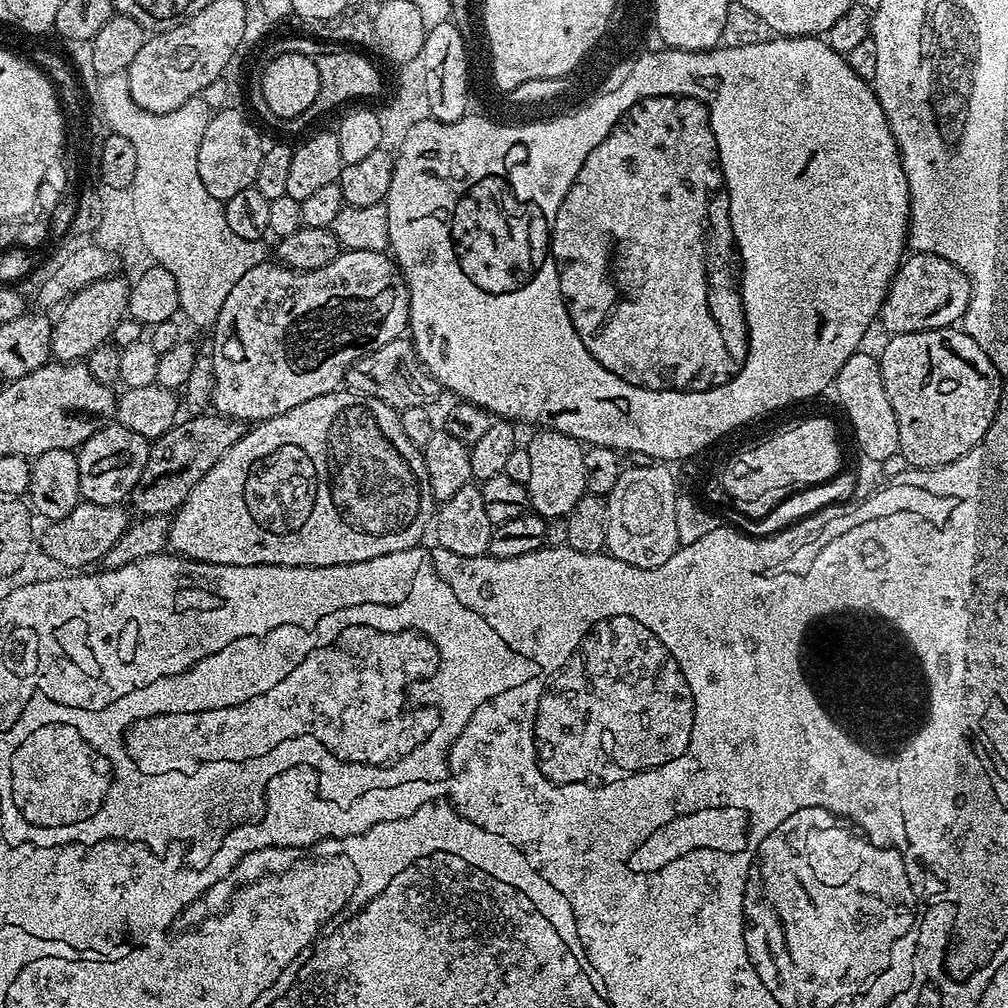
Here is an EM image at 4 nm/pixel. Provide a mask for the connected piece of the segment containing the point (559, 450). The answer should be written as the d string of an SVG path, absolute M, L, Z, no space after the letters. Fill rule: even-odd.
M540 430L537 433L537 436L526 444L531 467L530 482L526 485L531 511L545 518L567 517L570 510L574 510L574 506L578 506L580 499L588 492L585 445L561 432Z

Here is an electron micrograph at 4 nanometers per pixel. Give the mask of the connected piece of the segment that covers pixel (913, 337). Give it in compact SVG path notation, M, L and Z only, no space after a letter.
M956 326L915 332L914 334L889 335L887 339L884 349L878 352L882 386L886 386L886 398L890 398L890 407L894 410L894 418L898 418L899 452L902 454L902 458L906 458L909 469L929 468L929 470L935 470L954 462L958 458L962 458L966 454L970 454L970 450L974 450L974 446L978 446L978 442L982 442L986 430L990 430L1000 405L1000 389L1002 387L1002 381L1000 380L1002 380L1002 373L994 366L994 362L986 354L986 350L982 350L982 346L978 346L978 342L974 342L974 338L970 338L970 334L966 334Z

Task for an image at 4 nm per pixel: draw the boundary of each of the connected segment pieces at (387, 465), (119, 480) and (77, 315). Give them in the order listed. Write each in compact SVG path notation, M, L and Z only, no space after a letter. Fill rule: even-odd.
M337 390L330 394L322 394L318 398L310 398L310 402L302 402L302 406L294 406L294 410L286 410L286 414L278 414L269 420L259 421L249 427L244 437L198 481L198 486L186 494L186 502L176 509L168 525L167 547L173 553L188 557L189 560L201 560L207 564L222 566L294 566L295 568L325 568L326 566L342 566L354 562L366 562L370 558L382 558L382 554L394 554L402 550L410 550L421 543L424 531L429 531L434 520L434 501L430 490L430 478L426 474L426 462L421 449L406 438L402 430L400 413L395 408L386 406L378 398L363 396L361 392Z
M108 423L97 427L93 436L75 453L78 486L81 497L89 504L123 505L135 490L138 478L142 478L150 442L142 434L134 434L134 430L126 430L126 426Z
M116 279L96 280L63 301L61 308L64 309L61 310L56 325L50 329L50 352L57 361L83 361L95 348L109 343L112 331L120 320L125 319L128 310L129 285Z

